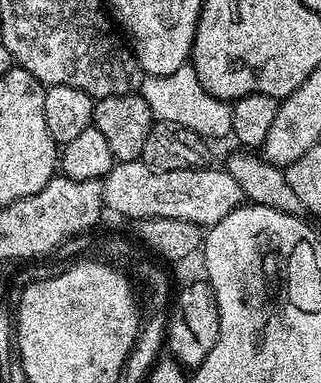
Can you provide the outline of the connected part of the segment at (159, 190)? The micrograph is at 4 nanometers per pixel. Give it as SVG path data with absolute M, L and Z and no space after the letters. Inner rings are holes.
M142 161L116 162L110 173L104 177L104 204L109 211L121 214L127 220L137 218L161 218L170 216L174 220L190 220L202 228L218 224L222 216L229 214L234 208L238 208L244 201L242 188L234 181L234 176L228 174L227 169L212 170L213 168L201 168L199 170L152 170Z

